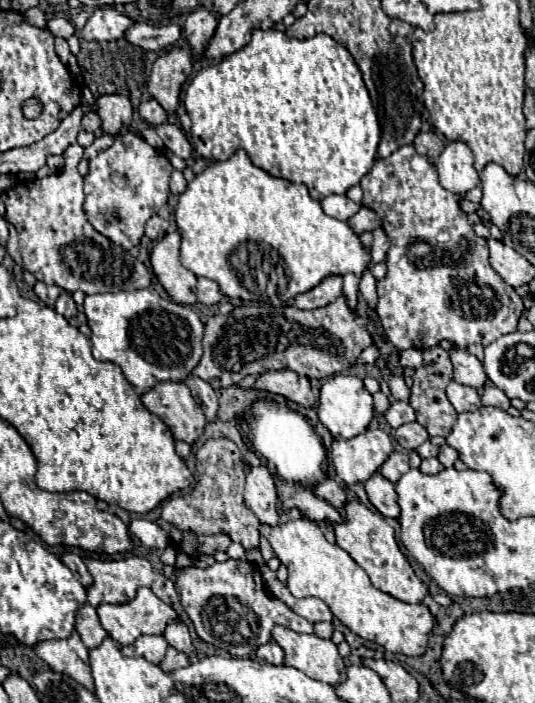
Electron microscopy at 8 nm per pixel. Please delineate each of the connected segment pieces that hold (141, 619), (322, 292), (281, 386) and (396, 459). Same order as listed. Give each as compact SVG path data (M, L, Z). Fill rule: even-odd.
M139 588L137 596L125 604L99 604L97 614L107 634L121 646L133 644L133 640L137 640L143 634L163 634L165 626L177 618L177 612L169 604L161 602L149 588Z
M331 274L325 280L321 280L321 284L311 288L309 292L303 292L303 294L295 296L295 306L301 308L301 310L313 310L313 308L327 306L333 300L337 300L337 296L341 296L341 290L343 290L341 276Z
M277 370L265 372L255 380L257 390L265 390L271 394L279 394L291 402L297 402L303 408L311 408L315 404L315 396L311 392L311 384L307 378L295 374L293 370Z
M391 452L391 456L383 462L383 466L379 468L379 472L391 480L393 484L399 480L401 474L405 474L409 470L409 456L405 452Z

